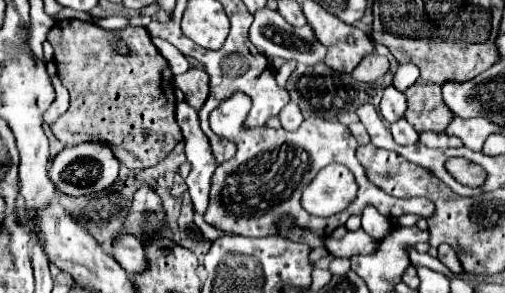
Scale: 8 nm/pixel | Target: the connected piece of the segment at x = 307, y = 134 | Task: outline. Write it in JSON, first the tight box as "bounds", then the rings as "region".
{"bounds":[205,93,435,237],"region":[[[235,93],[231,99],[227,99],[225,103],[221,103],[209,117],[211,127],[215,133],[219,135],[227,135],[229,139],[233,139],[237,143],[237,155],[225,163],[221,163],[211,179],[211,191],[209,191],[209,205],[205,211],[205,221],[209,225],[213,225],[215,229],[223,231],[223,233],[237,233],[237,235],[247,235],[247,237],[267,237],[277,233],[277,223],[281,221],[283,215],[293,217],[293,221],[301,227],[301,229],[309,229],[311,233],[319,235],[319,237],[327,237],[331,235],[339,225],[345,225],[345,221],[349,217],[343,215],[343,211],[339,215],[333,217],[313,217],[305,211],[300,204],[300,198],[303,189],[307,187],[307,183],[313,179],[313,175],[317,175],[323,167],[331,165],[331,163],[341,163],[345,165],[357,181],[357,197],[353,199],[353,203],[345,209],[345,213],[349,215],[361,215],[365,205],[373,205],[377,207],[378,211],[389,219],[398,219],[405,213],[417,213],[423,217],[429,217],[435,211],[435,203],[431,203],[431,199],[427,197],[411,197],[411,199],[397,199],[385,193],[383,189],[379,189],[377,185],[373,185],[365,171],[363,165],[357,161],[355,157],[355,149],[358,143],[349,133],[349,129],[341,123],[333,123],[333,121],[325,121],[325,119],[305,119],[301,123],[301,127],[297,131],[285,131],[285,129],[267,129],[267,127],[255,127],[249,131],[243,131],[243,121],[247,117],[251,109],[251,99],[243,93]]]}

